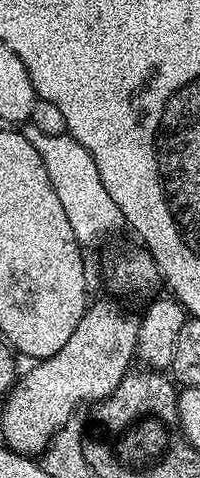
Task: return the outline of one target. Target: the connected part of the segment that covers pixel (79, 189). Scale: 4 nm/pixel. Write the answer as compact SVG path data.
M34 122L27 123L21 131L24 138L36 146L36 154L44 158L44 170L48 170L52 190L56 190L56 198L60 198L60 206L64 206L64 214L68 214L68 222L72 222L72 234L76 234L79 244L98 244L118 227L123 227L120 206L108 198L108 190L104 190L104 182L100 182L100 170L96 170L92 154L88 154L78 140L69 134L53 136L50 132L41 132Z

